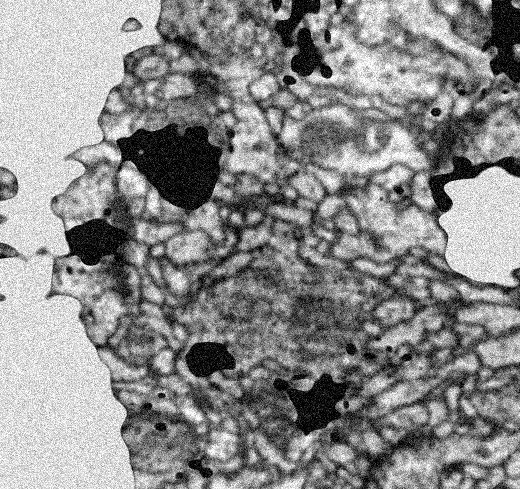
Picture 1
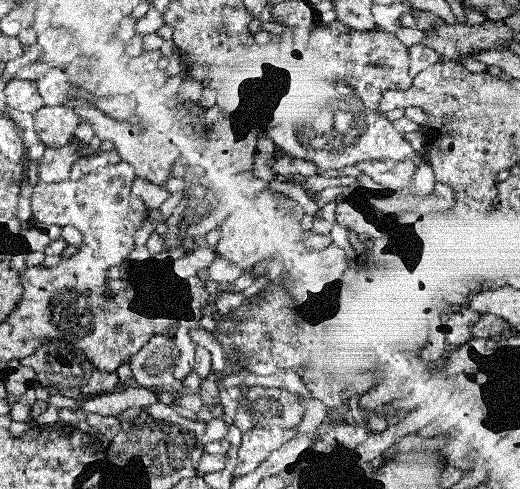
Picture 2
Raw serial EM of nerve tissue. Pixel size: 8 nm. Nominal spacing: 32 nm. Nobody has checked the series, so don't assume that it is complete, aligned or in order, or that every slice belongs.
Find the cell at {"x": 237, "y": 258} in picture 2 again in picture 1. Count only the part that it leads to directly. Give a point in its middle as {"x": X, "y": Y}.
{"x": 207, "y": 218}

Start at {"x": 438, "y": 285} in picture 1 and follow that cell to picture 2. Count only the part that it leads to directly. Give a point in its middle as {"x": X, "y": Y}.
{"x": 456, "y": 291}

